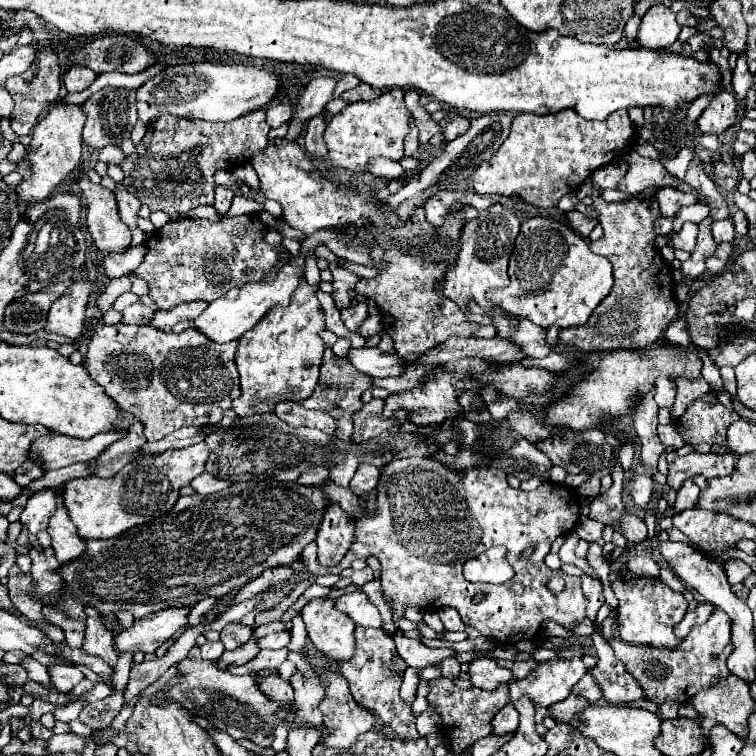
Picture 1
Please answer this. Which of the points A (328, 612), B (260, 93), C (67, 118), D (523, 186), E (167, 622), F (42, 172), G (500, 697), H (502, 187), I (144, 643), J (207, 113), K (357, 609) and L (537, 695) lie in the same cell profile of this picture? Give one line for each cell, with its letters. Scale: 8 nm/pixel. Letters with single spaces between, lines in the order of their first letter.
A
B J
C F
D H
E I
G
K
L

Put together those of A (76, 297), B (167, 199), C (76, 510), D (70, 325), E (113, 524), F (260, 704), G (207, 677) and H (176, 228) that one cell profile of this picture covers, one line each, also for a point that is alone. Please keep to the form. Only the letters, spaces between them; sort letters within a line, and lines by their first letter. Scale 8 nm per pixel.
A D
B
C E
F G
H

